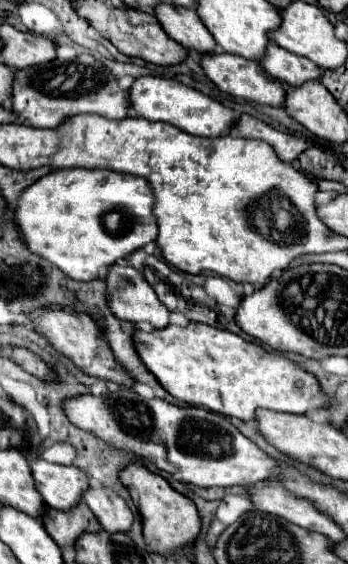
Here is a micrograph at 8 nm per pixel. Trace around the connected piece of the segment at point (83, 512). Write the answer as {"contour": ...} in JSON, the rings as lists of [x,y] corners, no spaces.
{"contour":[[[80,501],[68,511],[56,511],[44,505],[44,519],[42,519],[48,535],[58,545],[74,545],[74,541],[82,533],[98,533],[102,527],[92,515],[92,511]]]}

